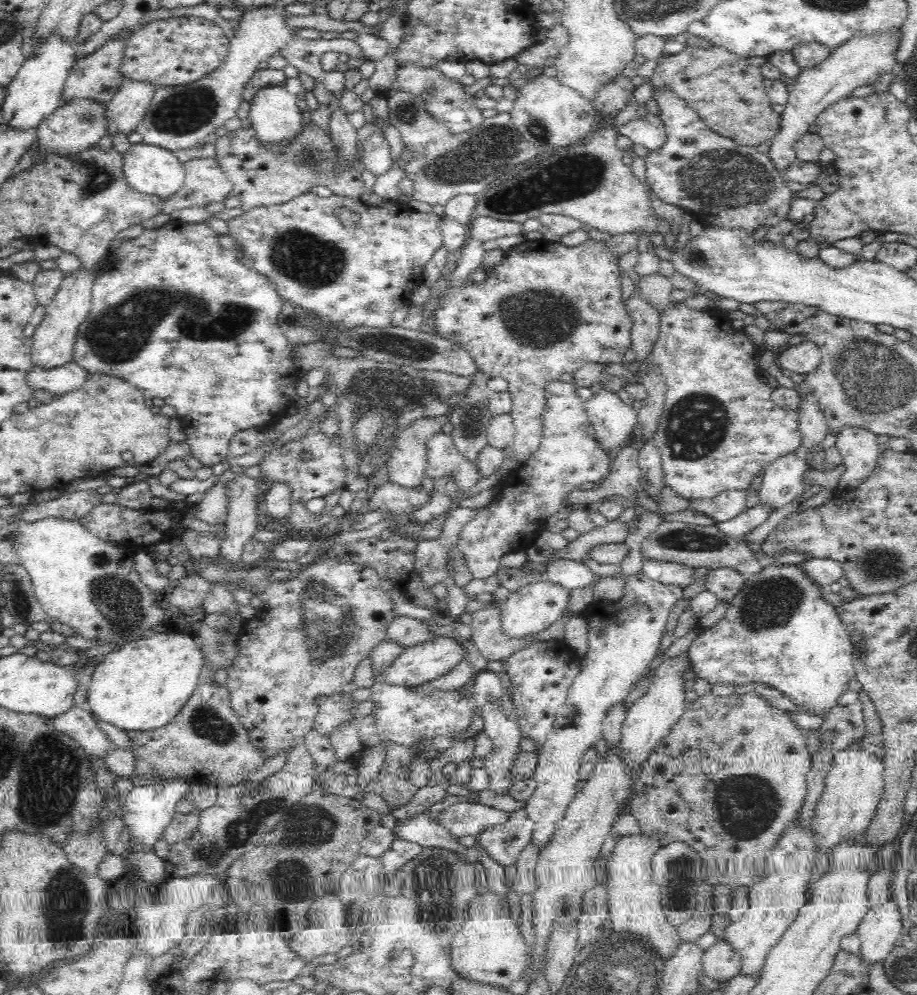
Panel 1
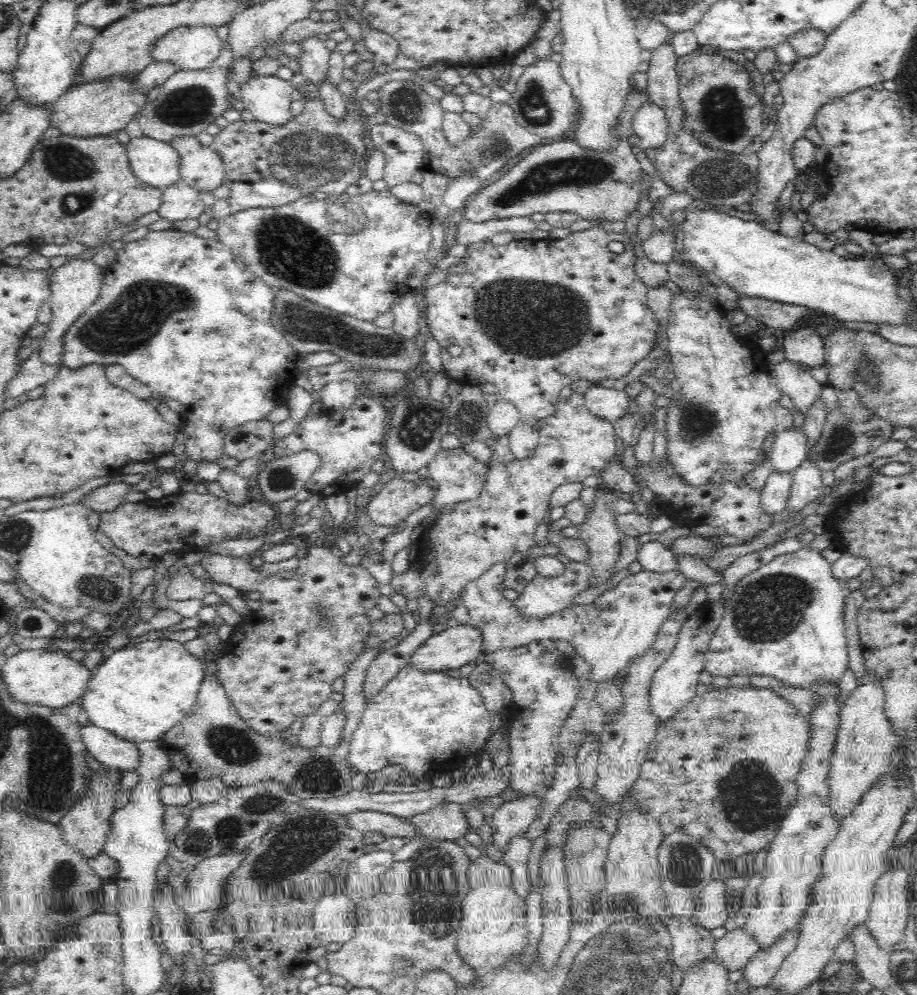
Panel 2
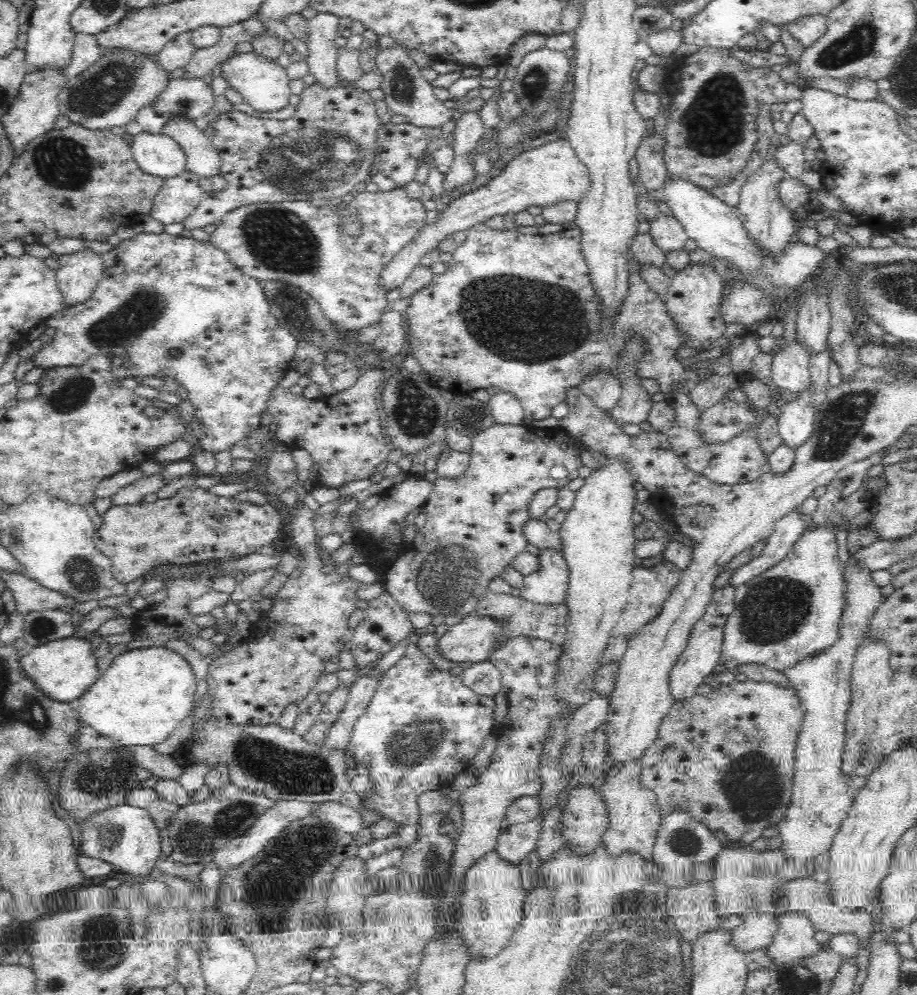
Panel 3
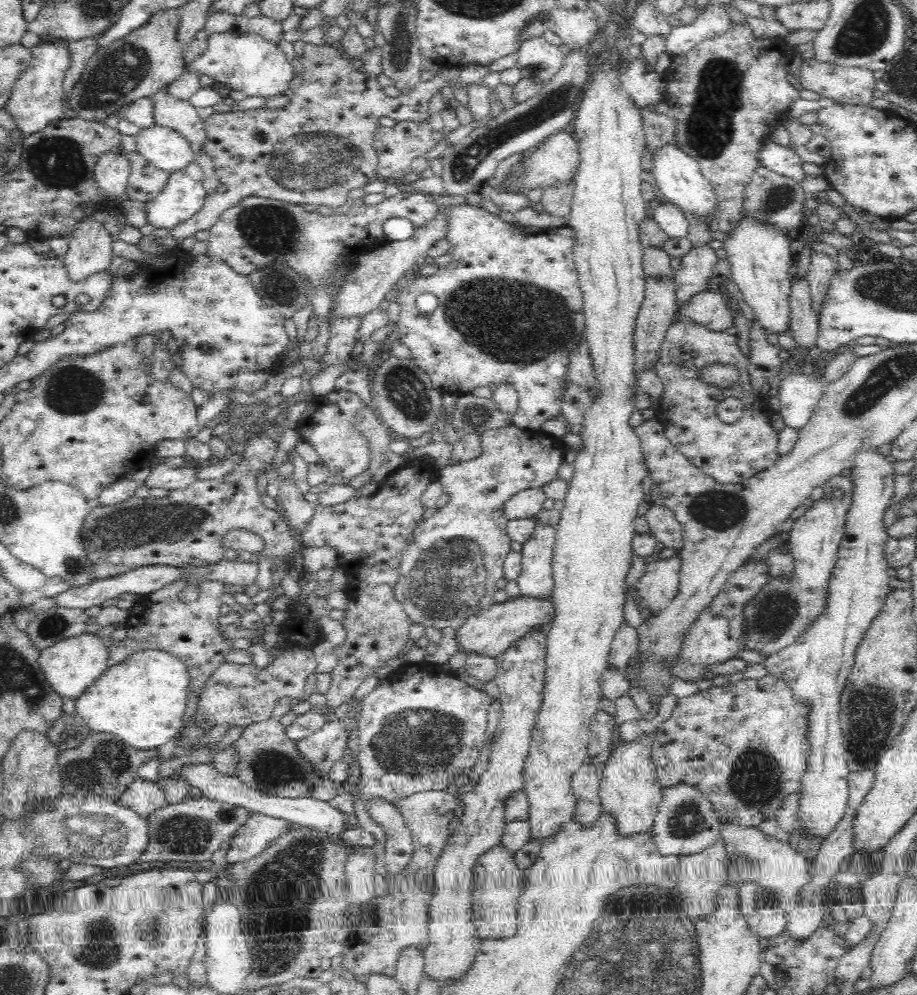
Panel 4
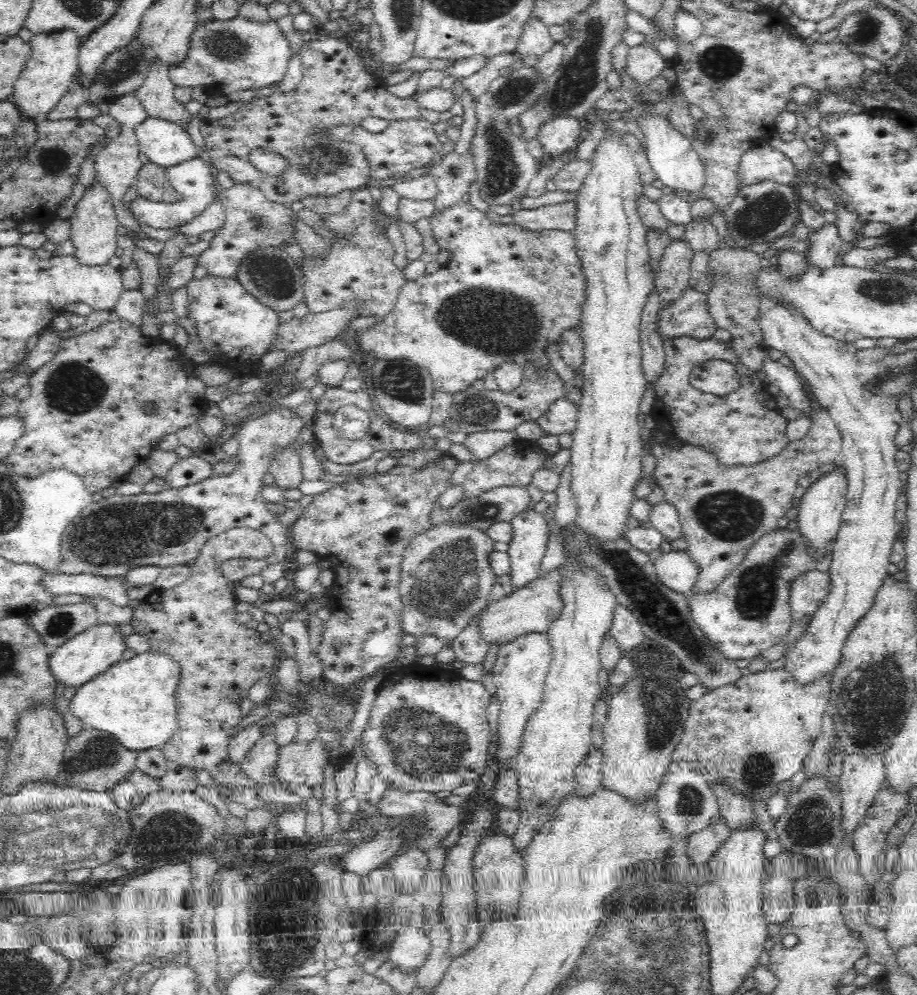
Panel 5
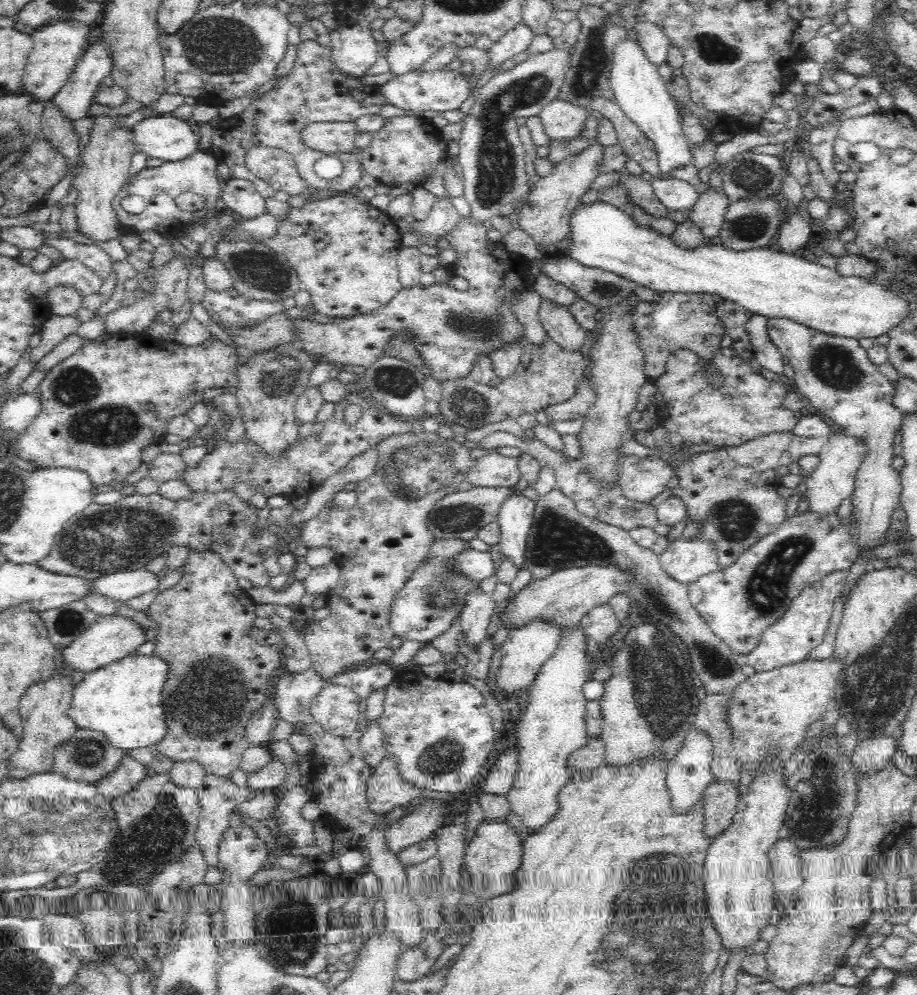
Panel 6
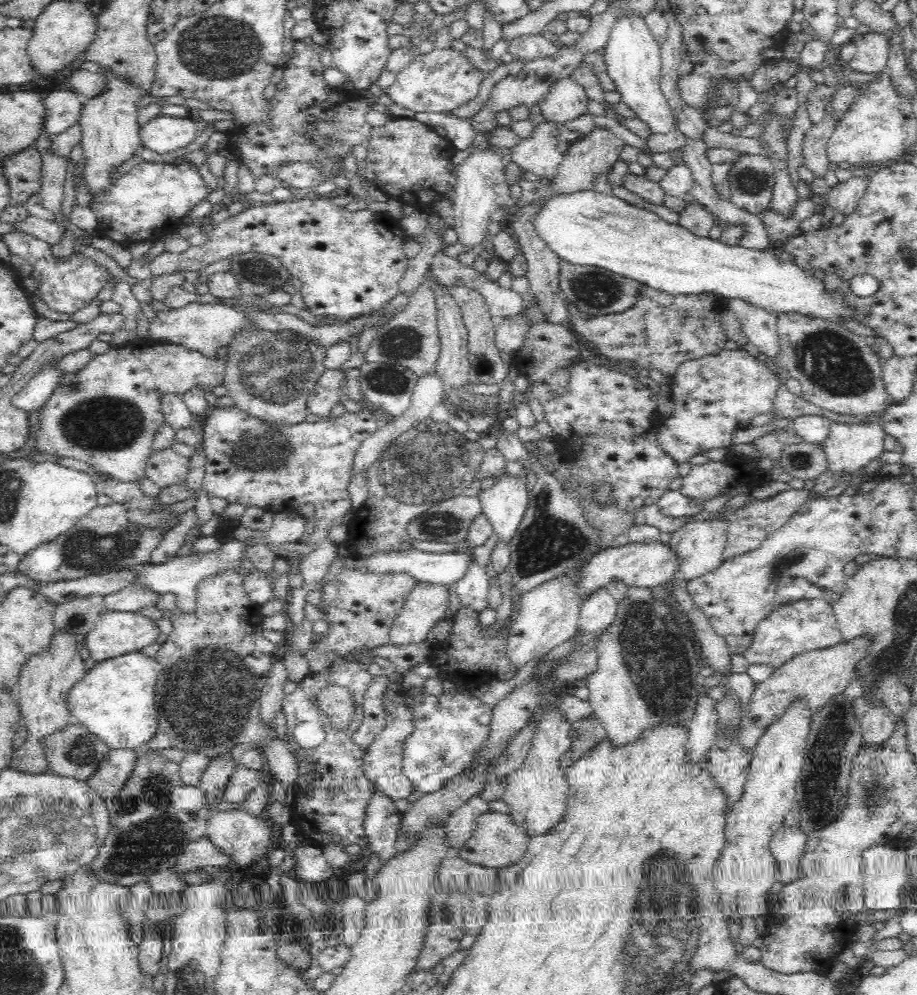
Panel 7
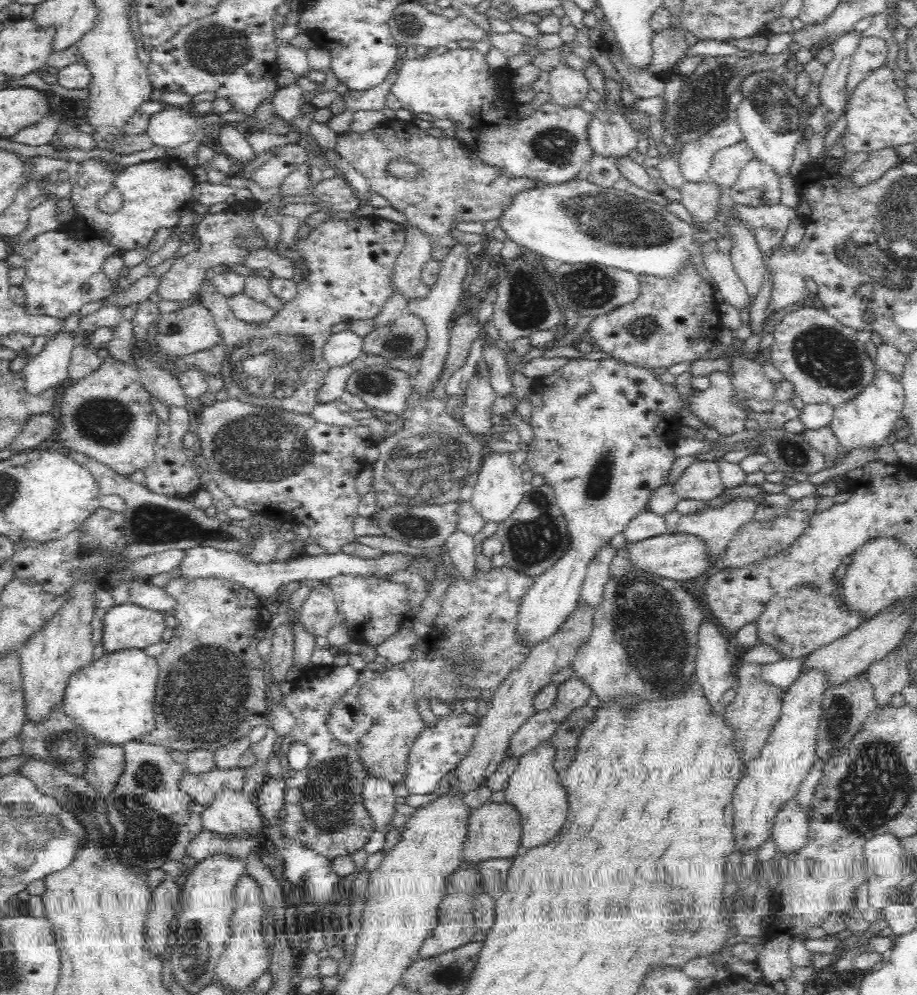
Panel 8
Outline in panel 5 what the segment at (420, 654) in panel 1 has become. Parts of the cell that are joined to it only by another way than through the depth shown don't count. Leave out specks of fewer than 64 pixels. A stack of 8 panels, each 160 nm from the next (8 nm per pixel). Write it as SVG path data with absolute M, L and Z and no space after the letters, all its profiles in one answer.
M559 568L550 571L542 578L518 588L497 601L490 601L489 606L479 615L477 627L482 640L488 644L508 644L524 634L545 633L549 624L554 622L562 610L559 597Z

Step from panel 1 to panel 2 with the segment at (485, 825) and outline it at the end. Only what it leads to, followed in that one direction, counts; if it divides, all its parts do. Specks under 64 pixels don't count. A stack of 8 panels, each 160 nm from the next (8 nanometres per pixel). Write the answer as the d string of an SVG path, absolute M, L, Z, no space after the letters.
M454 802L440 804L426 813L407 820L419 829L421 836L429 840L451 841L466 837L466 834L476 831L468 823L462 806Z

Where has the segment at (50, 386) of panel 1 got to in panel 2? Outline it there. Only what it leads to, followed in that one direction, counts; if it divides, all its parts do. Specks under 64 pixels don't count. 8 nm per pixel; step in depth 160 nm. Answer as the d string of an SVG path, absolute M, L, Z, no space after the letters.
M38 352L30 355L30 358L24 362L20 371L12 378L7 389L7 399L17 399L19 396L38 388L46 387L52 383L58 376L63 364L45 364L40 361Z

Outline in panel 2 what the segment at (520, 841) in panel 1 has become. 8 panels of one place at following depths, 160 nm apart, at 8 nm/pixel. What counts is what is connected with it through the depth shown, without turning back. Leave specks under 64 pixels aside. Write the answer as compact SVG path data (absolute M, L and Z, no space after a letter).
M520 795L514 801L506 801L494 812L492 827L492 846L501 853L509 850L509 845L517 838L526 835L538 817L542 802L530 795Z

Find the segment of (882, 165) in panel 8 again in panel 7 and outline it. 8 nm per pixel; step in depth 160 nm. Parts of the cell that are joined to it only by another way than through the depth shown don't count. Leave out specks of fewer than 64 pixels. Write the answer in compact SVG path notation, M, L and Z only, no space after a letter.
M866 176L852 177L849 181L838 182L837 185L831 187L830 192L826 196L826 202L836 212L835 214L850 216L856 210L866 187Z

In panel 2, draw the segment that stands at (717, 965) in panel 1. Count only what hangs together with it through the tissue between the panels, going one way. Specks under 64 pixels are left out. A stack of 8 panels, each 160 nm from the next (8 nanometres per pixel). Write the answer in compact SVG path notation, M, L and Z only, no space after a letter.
M741 928L727 930L726 934L716 940L711 960L718 966L723 966L726 972L736 972L752 959L760 947L746 936Z

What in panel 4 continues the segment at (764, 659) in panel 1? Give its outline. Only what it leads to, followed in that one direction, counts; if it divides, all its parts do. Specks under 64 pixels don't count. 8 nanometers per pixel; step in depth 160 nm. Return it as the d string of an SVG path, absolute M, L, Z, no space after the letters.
M837 489L830 500L823 500L821 497L802 517L795 520L786 541L786 546L793 554L791 575L770 575L756 594L747 600L741 616L741 650L756 652L762 658L768 658L787 646L794 645L827 612L830 576L838 562L846 516L844 492Z

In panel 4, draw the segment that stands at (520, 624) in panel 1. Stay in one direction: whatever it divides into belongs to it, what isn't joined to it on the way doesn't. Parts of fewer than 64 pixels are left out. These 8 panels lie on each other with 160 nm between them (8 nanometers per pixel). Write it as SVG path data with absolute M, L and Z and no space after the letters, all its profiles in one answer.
M536 520L536 532L522 545L522 572L516 578L519 595L528 598L550 600L554 590L552 570L555 552L556 527Z

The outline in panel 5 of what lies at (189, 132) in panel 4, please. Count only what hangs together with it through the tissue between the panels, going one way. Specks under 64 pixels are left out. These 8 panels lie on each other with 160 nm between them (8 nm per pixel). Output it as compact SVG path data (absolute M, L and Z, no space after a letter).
M156 62L148 70L144 84L134 92L134 96L140 99L150 118L166 120L186 129L192 120L192 113L176 99L175 88L169 78L169 69Z

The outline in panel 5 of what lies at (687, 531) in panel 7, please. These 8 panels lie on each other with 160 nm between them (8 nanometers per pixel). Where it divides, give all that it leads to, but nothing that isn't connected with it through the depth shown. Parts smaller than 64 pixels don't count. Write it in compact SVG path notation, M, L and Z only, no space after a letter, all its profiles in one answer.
M684 550L662 552L652 563L657 580L668 590L683 595L693 587L697 568Z

